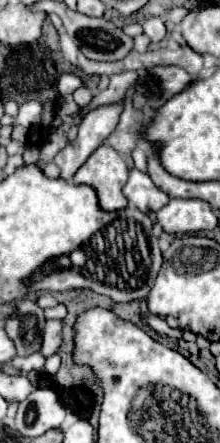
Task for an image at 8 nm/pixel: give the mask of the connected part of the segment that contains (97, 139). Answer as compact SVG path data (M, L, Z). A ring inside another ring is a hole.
M123 100L99 106L81 120L77 138L53 158L53 162L61 168L63 180L71 180L73 174L81 168L81 164L99 148L99 144L105 144L107 136L115 130L119 122L121 110Z

